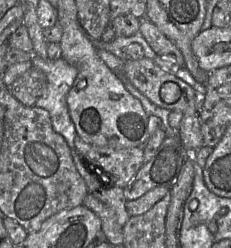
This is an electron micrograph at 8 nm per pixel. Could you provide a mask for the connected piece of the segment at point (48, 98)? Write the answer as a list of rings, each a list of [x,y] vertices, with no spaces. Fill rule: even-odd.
[[[32,55],[30,60],[33,66],[45,73],[47,79],[46,90],[36,100],[35,106],[49,112],[54,131],[62,135],[72,150],[76,151],[74,140],[78,135],[66,98],[78,74],[77,68],[63,58],[49,60]]]

